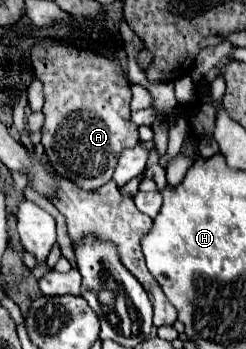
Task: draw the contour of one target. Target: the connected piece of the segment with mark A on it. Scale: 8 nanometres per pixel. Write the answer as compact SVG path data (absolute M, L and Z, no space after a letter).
M44 38L40 44L32 48L32 66L38 80L44 84L44 116L46 122L42 126L42 144L48 162L54 170L66 180L78 184L84 190L96 190L106 184L116 168L118 156L124 148L136 146L138 126L130 120L130 82L118 60L110 60L102 54L90 50L78 50L72 46L64 46L60 42L50 42Z

